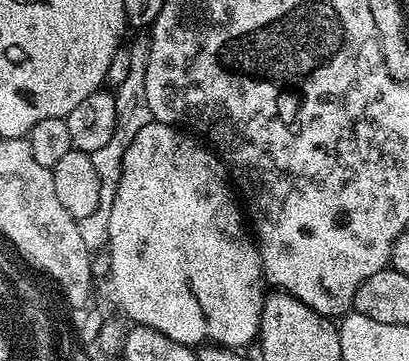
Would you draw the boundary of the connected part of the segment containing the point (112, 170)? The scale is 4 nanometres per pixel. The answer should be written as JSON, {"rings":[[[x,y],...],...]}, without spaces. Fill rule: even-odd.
{"rings":[[[143,43],[141,45],[132,44],[130,50],[131,66],[129,67],[129,75],[125,75],[125,83],[116,86],[113,91],[115,94],[115,130],[109,139],[109,143],[105,143],[105,147],[101,147],[101,151],[90,154],[100,180],[100,203],[91,215],[78,220],[81,240],[85,242],[88,251],[96,251],[95,249],[99,248],[102,250],[107,244],[109,239],[109,211],[113,207],[113,199],[117,195],[117,183],[121,179],[123,156],[129,147],[129,143],[133,143],[133,138],[137,136],[137,131],[141,131],[141,127],[145,127],[153,120],[149,111],[149,98],[145,95],[147,45]]]}

